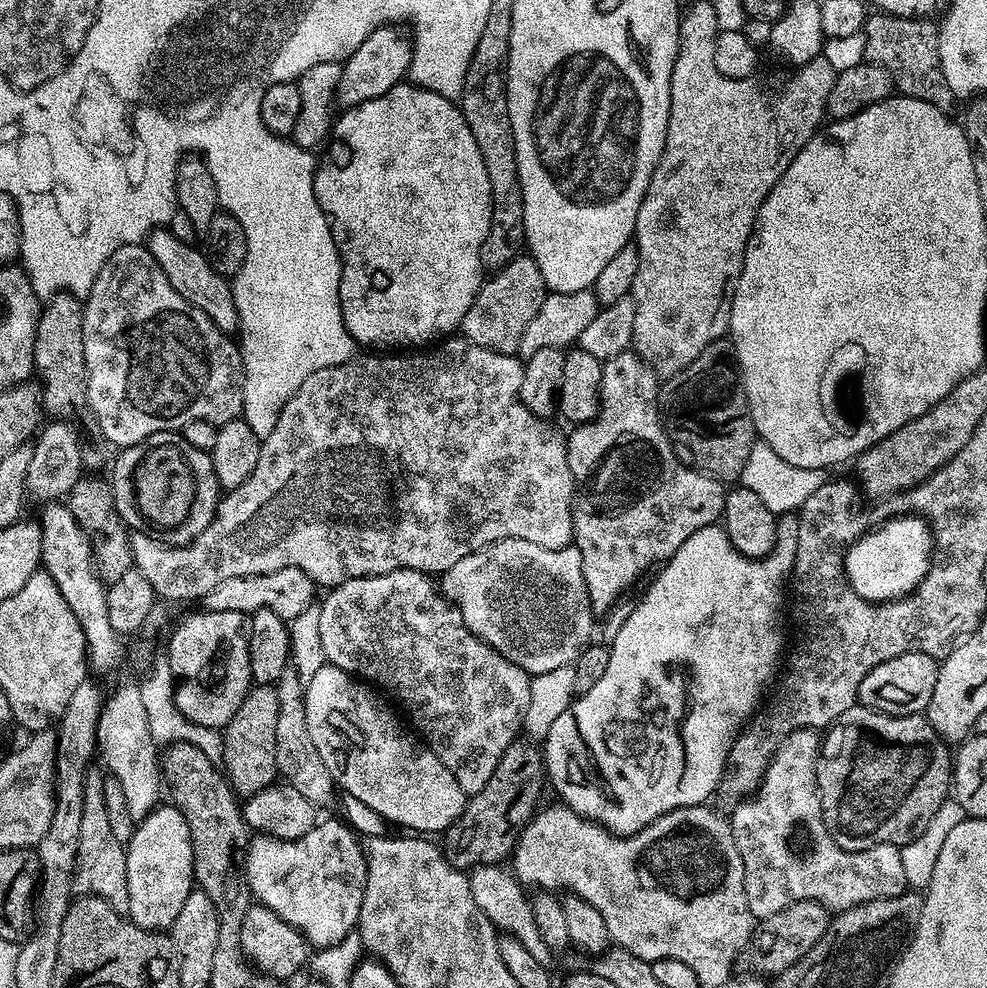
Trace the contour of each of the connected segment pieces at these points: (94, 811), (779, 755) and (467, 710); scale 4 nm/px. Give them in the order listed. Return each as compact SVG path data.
M89 767L84 775L84 801L82 802L82 826L76 851L74 888L77 893L97 896L111 908L127 909L126 848L114 838L110 830L110 818L106 818L106 798L102 794L105 773L99 767Z
M799 728L798 731L791 732L787 740L785 740L783 746L772 755L772 761L766 770L766 774L762 778L759 788L757 788L751 796L739 801L739 803L733 807L736 809L733 810L732 816L730 815L734 842L738 846L738 854L742 854L744 885L746 886L746 902L750 902L750 914L757 921L762 921L766 919L767 916L778 914L799 900L816 900L829 910L843 910L845 908L853 908L859 904L865 904L871 900L894 898L898 894L909 891L910 885L908 879L906 878L906 870L902 866L902 854L900 853L900 848L897 847L897 845L879 844L878 846L867 848L861 852L844 852L842 850L842 846L838 846L838 842L830 842L832 835L829 834L828 827L824 824L824 818L820 814L820 791L816 785L816 758L820 755L821 743L822 736L817 729Z
M399 568L386 574L347 580L339 584L337 588L331 589L325 596L328 597L322 602L319 601L318 604L320 610L318 630L322 634L322 650L325 661L352 673L357 678L374 682L375 687L385 693L388 691L400 703L401 710L412 719L411 727L418 733L419 739L423 740L429 750L440 759L442 766L446 766L446 770L450 770L450 774L454 774L454 782L458 782L458 786L462 786L465 797L475 796L482 790L482 786L486 786L486 782L490 782L490 774L494 774L494 770L498 770L498 762L502 762L502 754L506 754L508 747L521 735L527 708L531 702L533 677L529 676L526 670L514 666L514 662L502 658L502 654L495 652L487 642L474 635L466 626L460 611L452 605L452 601L444 599L437 581L429 573Z

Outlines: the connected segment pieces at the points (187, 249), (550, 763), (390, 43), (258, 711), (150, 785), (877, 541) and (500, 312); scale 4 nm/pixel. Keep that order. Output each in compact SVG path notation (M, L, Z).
M162 227L148 235L146 247L154 262L158 262L162 274L166 274L170 286L174 286L174 290L178 290L178 294L182 294L190 306L202 310L202 314L206 314L206 318L210 318L218 330L232 334L239 329L238 306L234 306L231 283L212 268L212 263L195 243L178 242L178 238L174 238L167 227Z
M781 515L776 522L774 550L770 555L755 560L738 554L738 550L734 550L723 527L719 523L714 523L690 534L690 538L686 538L686 542L678 546L675 554L664 561L662 567L655 573L657 576L653 578L652 585L645 590L644 597L631 607L629 617L618 631L618 636L610 641L610 663L606 665L602 679L588 692L581 692L575 697L569 708L563 710L562 714L555 719L542 740L547 783L560 795L557 797L566 807L580 816L585 816L587 820L600 824L607 832L613 832L615 836L633 836L638 830L650 826L650 822L662 818L662 814L670 810L678 810L695 804L707 805L711 801L708 799L712 795L714 797L717 795L720 780L724 776L724 768L728 765L728 755L736 737L744 731L748 721L756 715L766 693L773 687L782 668L782 657L785 652L784 628L780 625L780 607L784 604L784 587L787 584L789 587L792 580L792 567L798 554L799 529L799 515Z
M385 26L373 28L372 32L365 36L361 44L357 44L355 50L349 52L348 59L343 61L336 87L336 104L341 109L347 110L358 106L362 102L370 102L370 98L378 98L386 94L395 84L401 83L408 76L408 67L412 64L412 42L407 31L403 32L400 26Z
M256 684L248 689L238 714L222 729L222 772L228 787L237 797L247 798L277 783L274 746L278 734L278 694L271 684Z
M139 683L124 684L109 700L107 697L103 701L96 746L99 759L104 759L103 767L111 776L118 778L122 786L122 795L126 798L133 821L143 820L162 800L162 760L158 755L156 739L150 734L150 722L146 722Z
M896 514L888 519L892 520L885 519L849 544L844 557L844 575L848 577L848 585L863 600L883 602L909 596L924 581L932 566L934 541L928 521L915 514Z
M532 255L515 256L480 285L470 310L466 310L466 318L462 318L459 331L463 339L478 346L486 346L495 352L519 353L522 334L526 334L530 318L538 314L549 291L548 283L542 278L542 270L538 270L538 262L534 262Z

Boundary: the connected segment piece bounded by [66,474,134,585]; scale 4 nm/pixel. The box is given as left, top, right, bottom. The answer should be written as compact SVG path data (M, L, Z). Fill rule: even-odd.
M100 474L81 475L78 483L68 491L66 503L70 514L74 514L74 522L78 522L90 542L97 576L105 585L118 582L118 578L122 578L122 574L126 574L126 570L130 570L134 565L130 532L116 509L111 483L105 477L103 480Z

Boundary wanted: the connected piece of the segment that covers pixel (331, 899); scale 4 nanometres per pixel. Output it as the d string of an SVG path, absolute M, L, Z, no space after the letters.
M336 820L317 823L315 828L302 834L300 840L276 840L273 836L253 835L247 841L244 860L242 856L242 875L248 882L249 893L259 903L274 910L282 922L297 928L316 950L337 944L359 925L362 894L366 890L366 862L361 841L347 824Z

